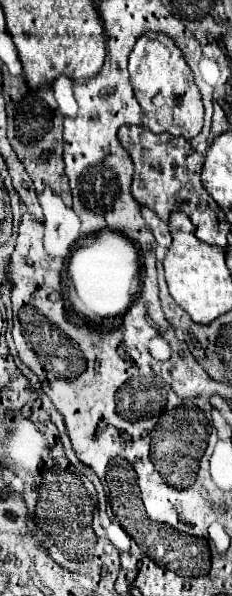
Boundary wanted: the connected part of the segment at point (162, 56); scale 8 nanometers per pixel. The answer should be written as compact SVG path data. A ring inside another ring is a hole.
M147 32L141 36L129 56L129 74L135 90L135 98L139 100L145 124L151 132L161 134L169 132L171 136L183 136L187 140L195 138L203 128L203 102L199 88L193 82L193 74L185 64L181 50L167 36ZM161 104L161 110L157 110Z

